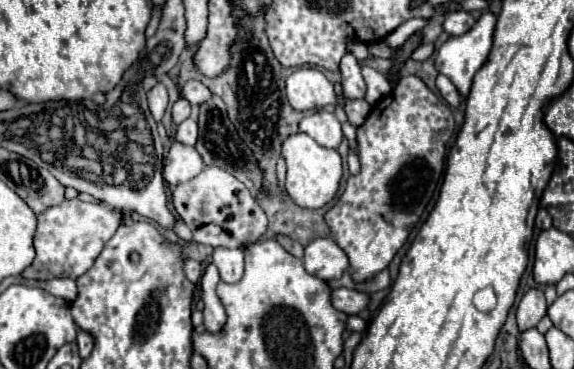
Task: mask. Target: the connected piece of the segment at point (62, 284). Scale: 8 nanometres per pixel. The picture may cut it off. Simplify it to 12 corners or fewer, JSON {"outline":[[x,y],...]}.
{"outline":[[71,278],[46,281],[28,279],[27,286],[73,302],[77,297],[76,281]]}

